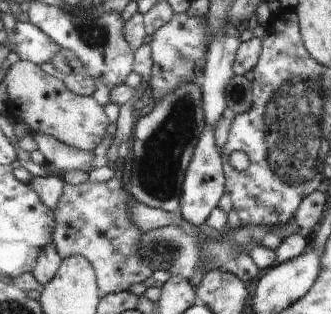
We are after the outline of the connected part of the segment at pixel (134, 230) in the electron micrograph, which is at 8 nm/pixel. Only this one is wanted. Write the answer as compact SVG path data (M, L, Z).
M112 177L106 183L82 183L70 185L64 181L62 195L54 209L54 229L52 243L60 259L82 255L86 257L98 277L98 289L102 295L116 295L128 291L134 283L144 283L152 277L152 269L148 263L142 265L138 245L144 231L132 221L132 213L128 205L132 197L122 189L120 179Z

